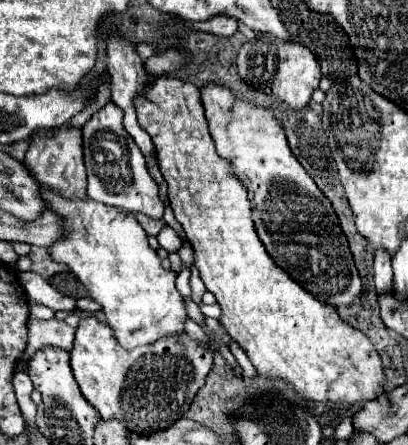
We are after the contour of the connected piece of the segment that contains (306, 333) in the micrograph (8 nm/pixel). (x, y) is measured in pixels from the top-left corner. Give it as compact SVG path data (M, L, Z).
M159 76L137 94L135 108L141 128L155 144L161 174L169 186L169 202L177 222L183 226L187 240L193 246L195 266L201 274L201 280L205 282L205 288L215 294L221 306L219 322L245 350L257 372L285 378L297 390L297 394L307 400L331 400L353 406L357 402L379 398L383 394L381 382L385 380L385 374L381 370L381 358L371 340L363 332L341 322L331 304L313 298L285 270L279 270L279 266L275 266L271 256L263 250L251 220L247 188L235 176L231 162L225 162L215 150L203 104L199 100L199 88L191 82Z

